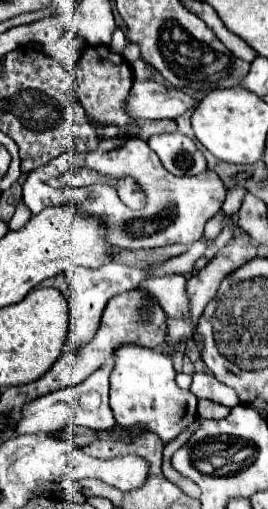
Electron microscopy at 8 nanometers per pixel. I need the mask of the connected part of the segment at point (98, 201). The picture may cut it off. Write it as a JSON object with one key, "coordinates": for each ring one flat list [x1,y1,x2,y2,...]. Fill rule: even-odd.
{"coordinates":[[116,136,116,138,100,138,98,148,86,154,78,152,66,152,54,158,50,164,38,168,36,172,28,174,28,180,24,182,24,204,34,214,48,206,62,206,64,202,74,202,80,212,88,216,96,216,106,226,106,240,110,246,118,248,158,248,166,244,192,244,196,242,206,222,222,212,222,204,226,198,226,186,218,178,216,172,206,170,198,176,174,176,170,174,162,162,158,160,156,152,140,138,132,136],[72,166,90,168,108,180,120,180,124,176,130,176,132,180,142,182,142,192,146,194,146,206,140,210,128,208,120,196,118,190,110,182,92,184,84,188,52,188,48,182,52,176,66,174]]}

